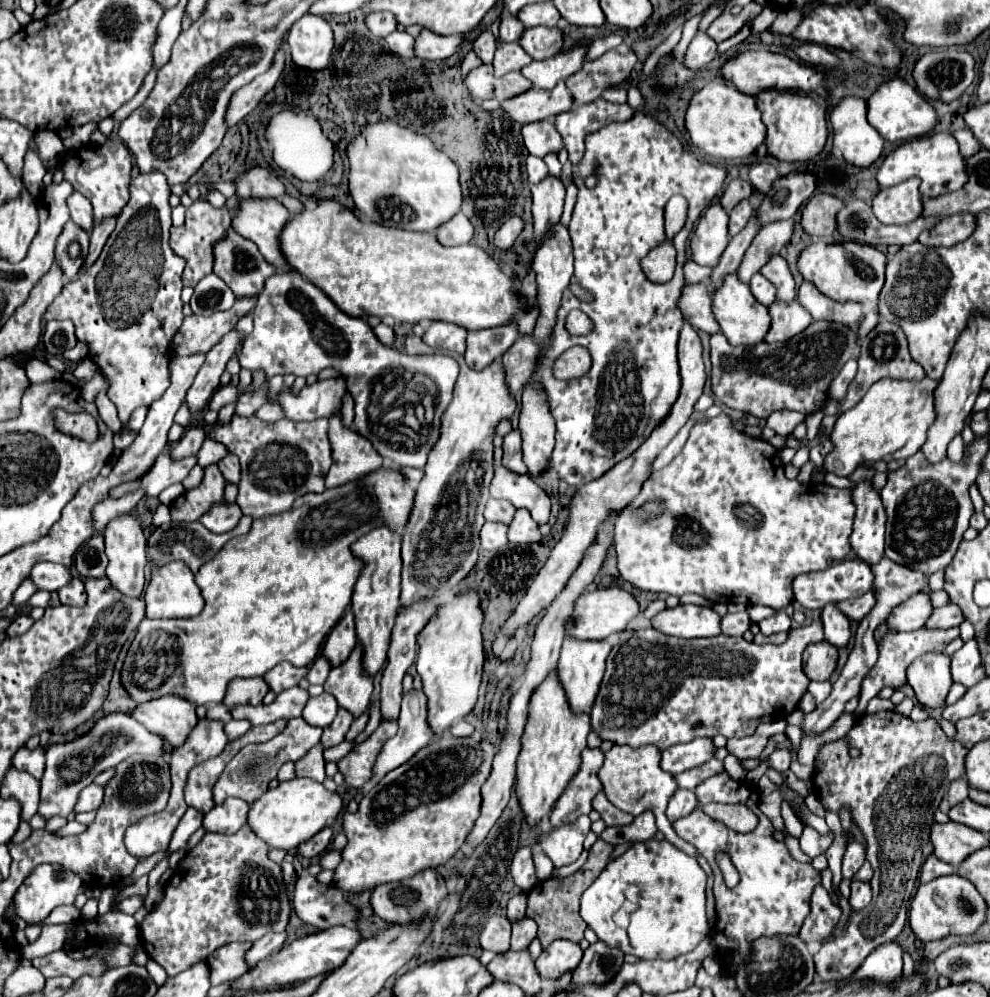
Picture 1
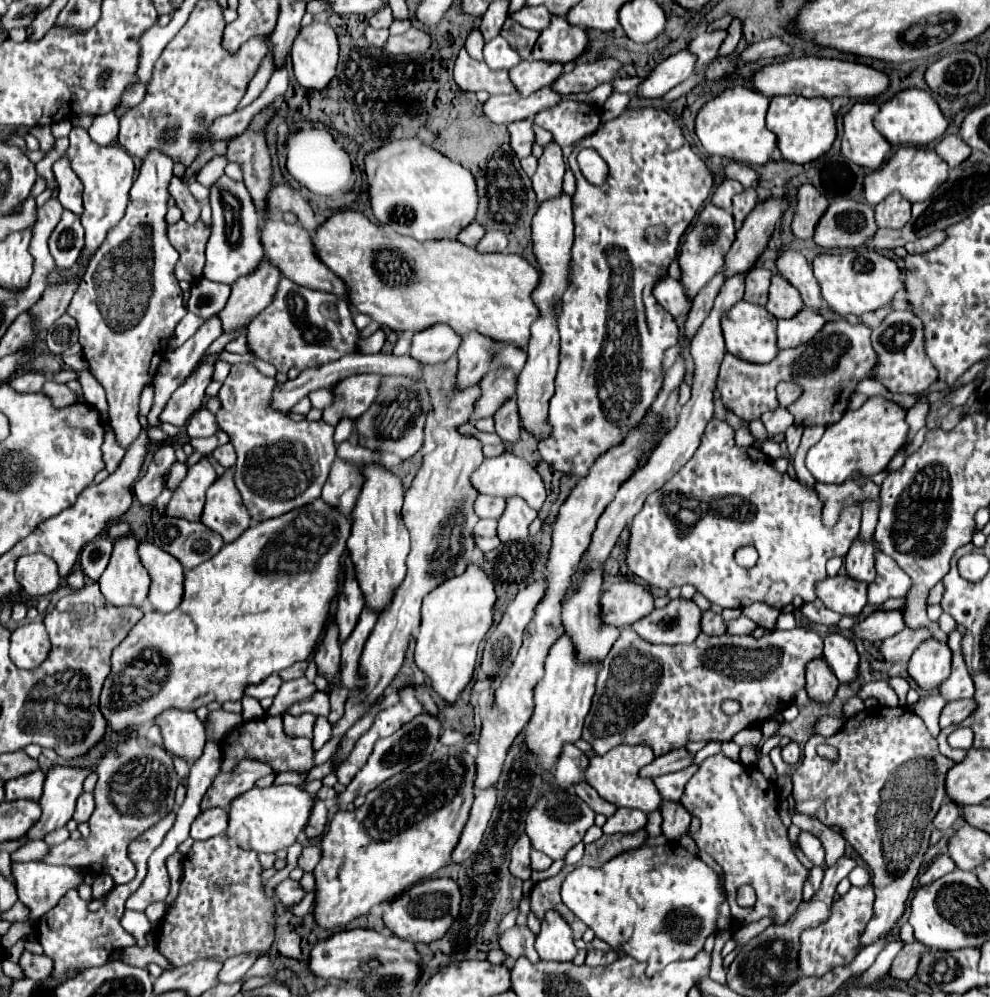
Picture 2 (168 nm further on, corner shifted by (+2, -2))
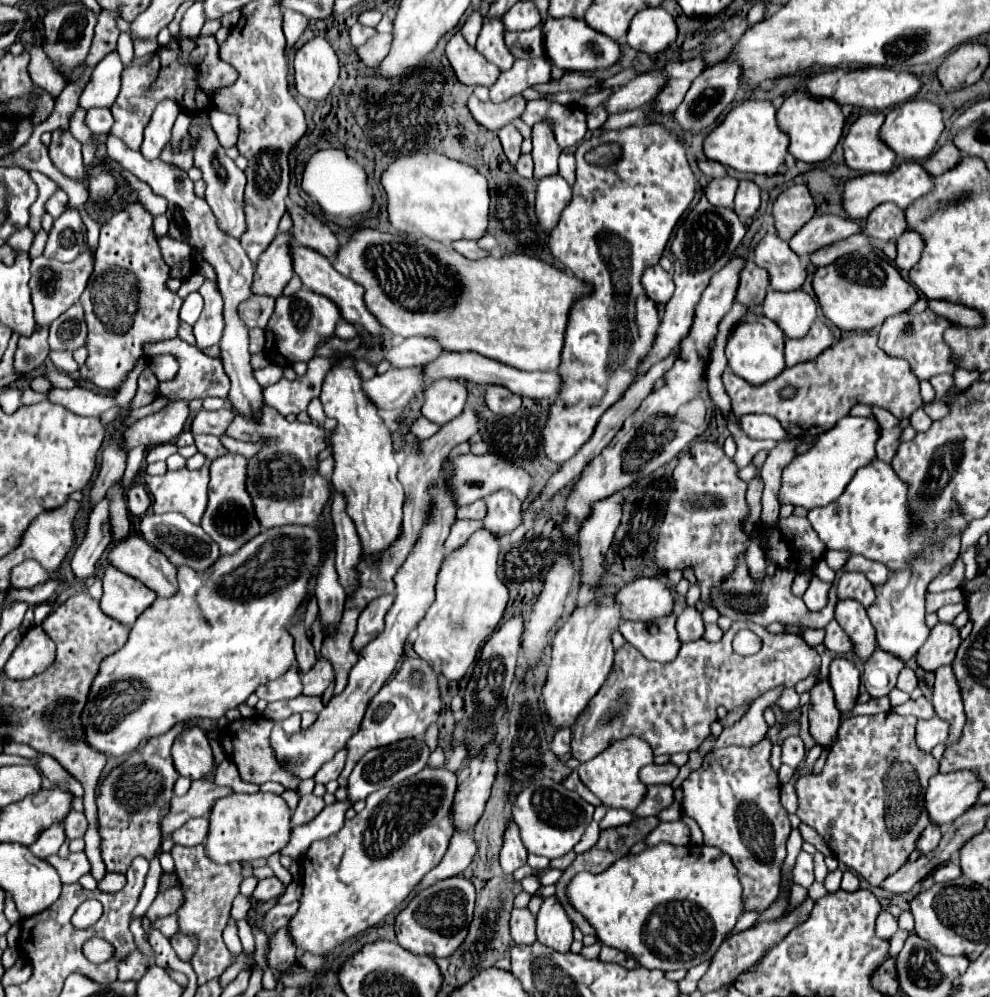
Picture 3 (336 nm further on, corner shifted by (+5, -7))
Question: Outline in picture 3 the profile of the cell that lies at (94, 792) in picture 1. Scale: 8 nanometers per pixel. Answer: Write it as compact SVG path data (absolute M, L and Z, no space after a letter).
M72 810L72 812L66 816L66 820L64 820L64 830L66 830L66 836L68 836L70 840L74 840L74 838L84 838L84 834L86 834L86 830L88 830L88 820L86 820L84 812Z

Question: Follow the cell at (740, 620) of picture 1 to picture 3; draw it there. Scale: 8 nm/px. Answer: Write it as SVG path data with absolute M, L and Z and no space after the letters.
M682 608L678 614L676 628L680 630L680 640L682 642L694 642L704 636L704 620L702 614L696 608Z

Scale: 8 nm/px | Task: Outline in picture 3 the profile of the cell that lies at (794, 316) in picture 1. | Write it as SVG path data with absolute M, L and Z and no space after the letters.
M816 320L810 326L810 332L804 338L786 338L784 342L784 356L786 356L786 366L794 366L806 360L816 358L822 350L826 350L832 344L832 330Z

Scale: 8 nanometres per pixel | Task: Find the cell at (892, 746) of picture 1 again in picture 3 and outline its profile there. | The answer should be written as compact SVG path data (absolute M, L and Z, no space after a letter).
M896 712L854 716L840 726L838 742L828 756L824 772L820 776L804 776L796 780L796 816L828 842L830 850L840 862L868 880L870 886L880 886L908 862L920 834L930 824L924 796L928 790L928 778L934 774L938 774L938 760L920 750L916 744L914 716L900 716Z

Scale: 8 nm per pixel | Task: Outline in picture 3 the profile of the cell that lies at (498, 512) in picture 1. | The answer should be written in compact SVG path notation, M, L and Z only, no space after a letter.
M478 500L470 506L460 506L458 508L458 518L474 518L474 520L484 520L486 518L486 504L484 500Z

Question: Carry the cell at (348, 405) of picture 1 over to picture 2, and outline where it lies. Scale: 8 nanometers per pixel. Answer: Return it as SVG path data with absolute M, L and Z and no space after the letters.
M341 419L341 421L337 423L337 427L335 427L333 439L335 439L335 443L339 445L341 441L347 441L347 439L351 437L351 433L353 433L353 421L351 421L351 419Z

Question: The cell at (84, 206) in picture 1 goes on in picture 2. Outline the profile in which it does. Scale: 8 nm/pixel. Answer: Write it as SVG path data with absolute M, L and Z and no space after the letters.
M61 157L53 163L53 173L57 177L59 183L59 203L73 211L75 215L83 213L83 201L81 201L81 193L83 193L83 183L79 181L79 177L75 175L75 171L71 169L69 157Z

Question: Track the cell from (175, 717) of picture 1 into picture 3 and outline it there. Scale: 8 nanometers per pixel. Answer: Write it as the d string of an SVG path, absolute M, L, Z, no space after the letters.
M190 726L176 738L172 744L172 758L178 774L190 780L200 780L204 774L214 774L210 742L198 726Z

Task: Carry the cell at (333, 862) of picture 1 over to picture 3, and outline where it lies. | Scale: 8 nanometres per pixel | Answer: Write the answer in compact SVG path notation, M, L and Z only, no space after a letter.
M296 900L296 902L292 902L290 906L276 904L274 908L270 908L270 912L264 916L264 922L262 922L262 926L264 926L266 934L276 932L276 930L278 930L278 928L282 928L282 926L288 926L288 924L290 924L290 920L296 916L298 908L300 908L300 902L298 902L298 900Z

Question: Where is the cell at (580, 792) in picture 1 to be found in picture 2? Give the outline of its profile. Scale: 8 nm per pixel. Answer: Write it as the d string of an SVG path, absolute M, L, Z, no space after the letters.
M567 743L563 745L563 753L559 755L559 761L555 765L555 781L561 789L573 789L575 783L583 781L583 773L587 769L587 757L583 751L579 751L575 745Z

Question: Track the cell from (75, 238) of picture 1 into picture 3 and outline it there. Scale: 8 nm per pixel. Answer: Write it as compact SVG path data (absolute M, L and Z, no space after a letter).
M68 208L60 218L54 220L54 226L48 234L48 242L44 248L44 256L56 258L60 262L70 262L86 248L86 228L80 220L80 214Z

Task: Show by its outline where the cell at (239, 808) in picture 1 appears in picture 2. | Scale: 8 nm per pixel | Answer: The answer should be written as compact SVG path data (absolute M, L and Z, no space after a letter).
M207 809L207 811L201 811L199 817L193 821L191 825L191 839L195 841L203 841L203 839L211 839L215 835L221 835L225 833L227 829L227 811L225 809Z

